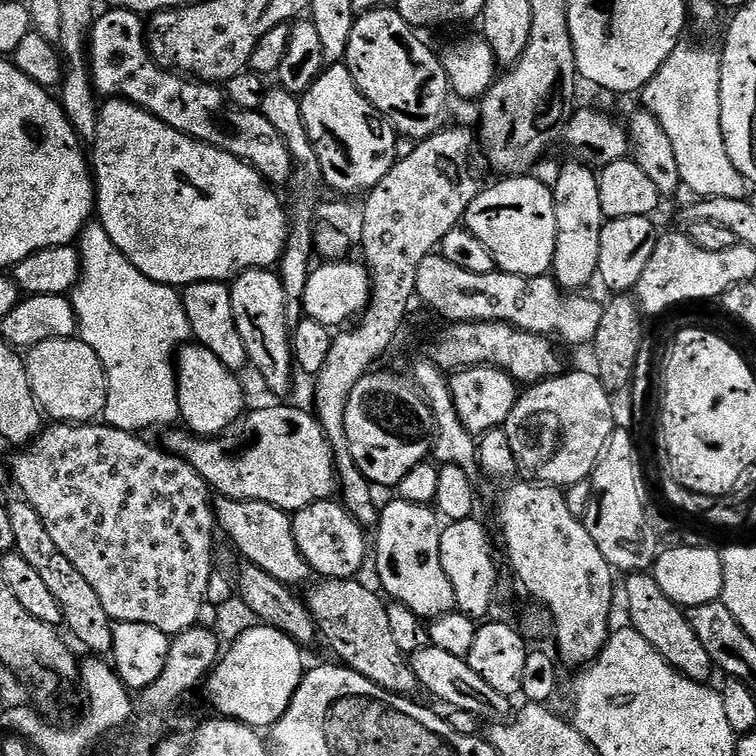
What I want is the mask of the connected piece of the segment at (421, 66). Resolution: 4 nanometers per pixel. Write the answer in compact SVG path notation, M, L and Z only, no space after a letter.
M395 7L361 12L355 17L353 28L350 30L343 63L348 65L361 94L392 124L397 133L419 142L439 131L443 125L442 116L444 107L448 104L448 96L450 97L450 85L443 59L437 54L435 56L416 35L417 29L408 24L406 18L402 18L402 14Z

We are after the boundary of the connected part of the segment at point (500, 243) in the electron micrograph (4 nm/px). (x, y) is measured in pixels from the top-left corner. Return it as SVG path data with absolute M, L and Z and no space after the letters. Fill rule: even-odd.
M532 174L508 176L497 179L497 184L492 184L489 188L481 187L462 217L463 227L472 232L474 238L478 238L482 246L486 246L486 250L490 250L496 268L501 272L519 276L547 276L551 273L558 234L558 222L554 218L554 198L551 187L534 177Z

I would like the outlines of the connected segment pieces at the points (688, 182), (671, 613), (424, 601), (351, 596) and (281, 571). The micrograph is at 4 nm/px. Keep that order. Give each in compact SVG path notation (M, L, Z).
M700 44L679 46L666 58L658 74L641 91L643 109L655 118L667 135L670 146L674 146L674 158L678 158L678 174L683 187L693 192L693 197L703 198L745 198L749 195L749 185L740 171L730 162L726 154L726 142L720 121L720 57L721 53Z
M634 572L625 580L628 581L624 584L624 600L628 603L628 616L632 619L629 620L630 626L634 631L642 634L642 638L646 638L646 642L650 642L650 646L654 646L654 650L658 650L658 654L666 658L671 668L677 668L686 678L711 681L712 672L714 673L713 658L706 650L702 636L696 633L695 626L684 617L687 616L685 609L662 594L655 575Z
M393 498L385 508L383 505L379 509L374 531L376 576L385 597L392 596L388 598L406 606L425 622L439 620L456 608L454 586L450 586L450 578L442 570L442 520L429 505Z
M321 579L320 584L313 583L307 589L306 607L312 620L316 623L316 631L330 647L336 651L335 659L345 668L353 668L362 678L370 678L378 686L382 686L388 692L394 692L397 696L411 697L412 691L417 691L416 675L409 668L409 661L405 653L398 650L394 637L390 630L390 621L386 615L388 604L382 599L379 591L371 592L364 584L359 584L359 579L351 580L326 580Z
M227 498L217 499L214 511L219 531L225 532L232 539L233 546L244 555L243 559L247 563L266 570L270 578L278 578L278 582L289 586L309 583L310 569L298 550L298 542L294 542L292 516L289 513L266 502Z

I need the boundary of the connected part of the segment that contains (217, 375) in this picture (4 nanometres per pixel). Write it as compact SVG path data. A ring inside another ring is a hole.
M189 342L179 349L176 366L176 388L180 403L180 420L185 424L187 431L205 438L215 438L227 431L235 420L239 420L246 411L244 405L244 388L240 385L240 376L228 369L222 362L197 342Z

